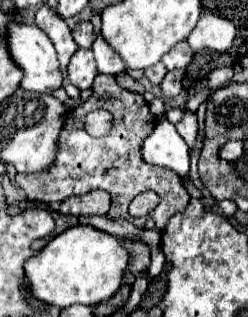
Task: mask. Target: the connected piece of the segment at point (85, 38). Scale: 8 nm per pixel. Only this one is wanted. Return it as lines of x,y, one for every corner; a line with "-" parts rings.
80,22
74,30
72,30
72,38
80,48
90,48
94,42
94,30
90,22

